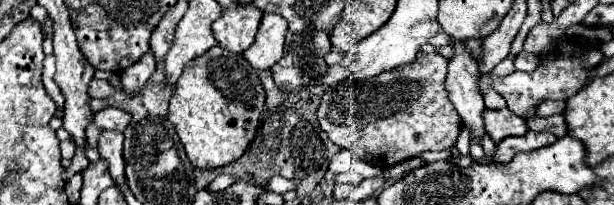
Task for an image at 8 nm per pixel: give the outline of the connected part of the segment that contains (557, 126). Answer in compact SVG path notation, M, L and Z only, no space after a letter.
M552 115L552 117L532 117L532 119L526 121L526 125L528 125L528 129L532 129L532 131L548 131L548 133L556 135L558 139L564 137L564 135L568 133L562 115Z

